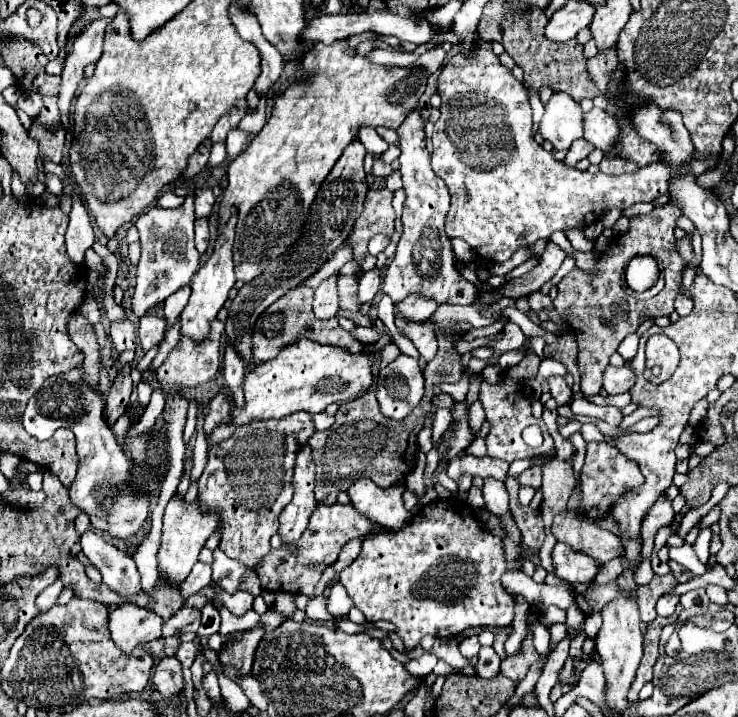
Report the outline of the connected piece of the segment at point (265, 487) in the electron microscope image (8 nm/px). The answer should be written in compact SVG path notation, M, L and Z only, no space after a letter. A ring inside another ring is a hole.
M296 412L292 416L286 416L284 420L252 420L250 424L244 424L236 428L236 432L220 442L208 448L208 464L198 480L198 498L208 508L222 510L220 516L220 528L222 542L220 548L226 556L252 566L260 556L266 556L270 552L270 538L278 532L278 516L286 508L286 504L292 500L292 468L296 460L296 452L306 440L314 434L314 422L312 416L306 412ZM218 450L222 450L224 458L218 458Z

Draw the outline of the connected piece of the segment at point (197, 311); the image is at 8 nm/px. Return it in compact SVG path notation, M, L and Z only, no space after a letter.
M232 208L232 216L230 220L220 228L220 234L216 238L212 256L198 268L196 276L192 278L190 286L192 286L192 296L186 304L186 308L180 314L180 324L182 324L182 334L190 336L194 340L202 340L208 334L210 328L210 318L216 318L216 314L220 312L220 308L224 306L224 302L228 300L230 290L236 284L236 276L234 276L234 262L232 262L232 244L234 244L234 234L236 234L236 208Z

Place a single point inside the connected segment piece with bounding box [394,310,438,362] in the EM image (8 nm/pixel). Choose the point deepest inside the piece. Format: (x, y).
(422, 336)

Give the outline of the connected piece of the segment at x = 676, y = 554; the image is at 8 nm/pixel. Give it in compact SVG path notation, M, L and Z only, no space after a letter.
M684 544L680 548L670 548L670 558L682 564L686 570L690 570L694 576L702 576L706 572L706 566L698 560L690 544Z

